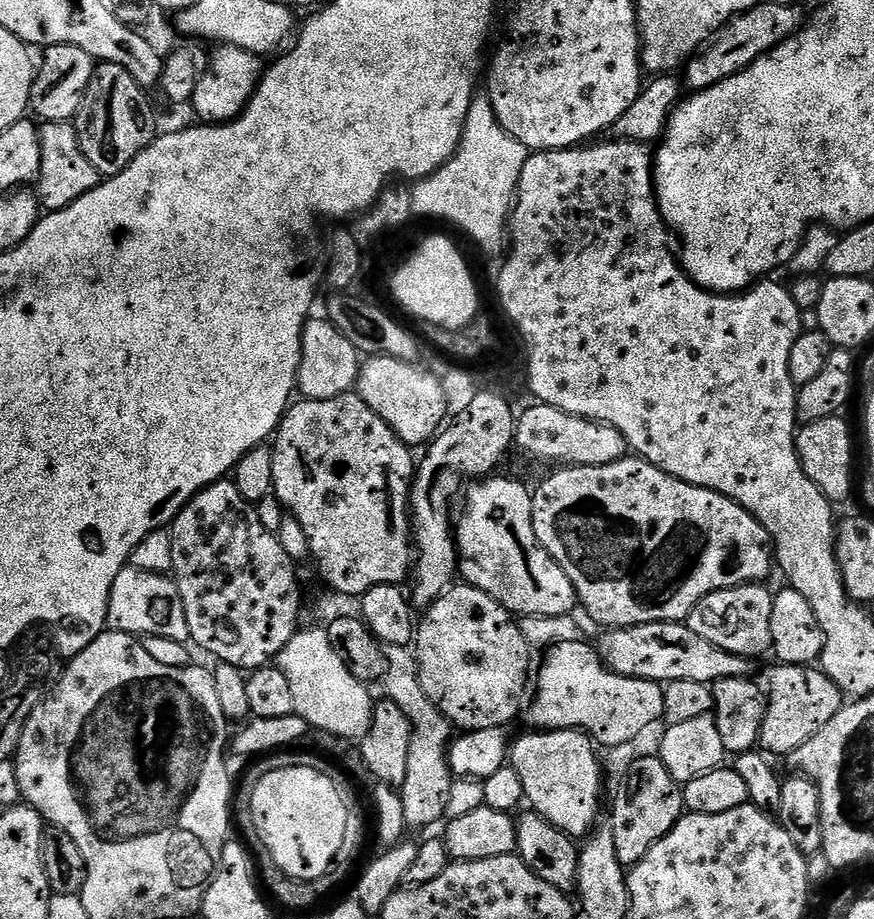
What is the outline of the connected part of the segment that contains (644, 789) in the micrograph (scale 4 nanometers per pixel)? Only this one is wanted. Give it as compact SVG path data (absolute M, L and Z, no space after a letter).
M659 755L638 757L629 766L628 773L625 774L624 781L621 782L620 789L616 792L616 801L612 804L610 831L614 838L614 850L618 854L620 865L625 870L630 870L638 862L642 862L642 858L646 858L646 854L650 854L650 846L654 846L659 840L666 838L666 834L670 834L670 830L674 830L674 826L680 821L680 817L685 815L685 812L682 785L673 778L670 770L666 770Z

